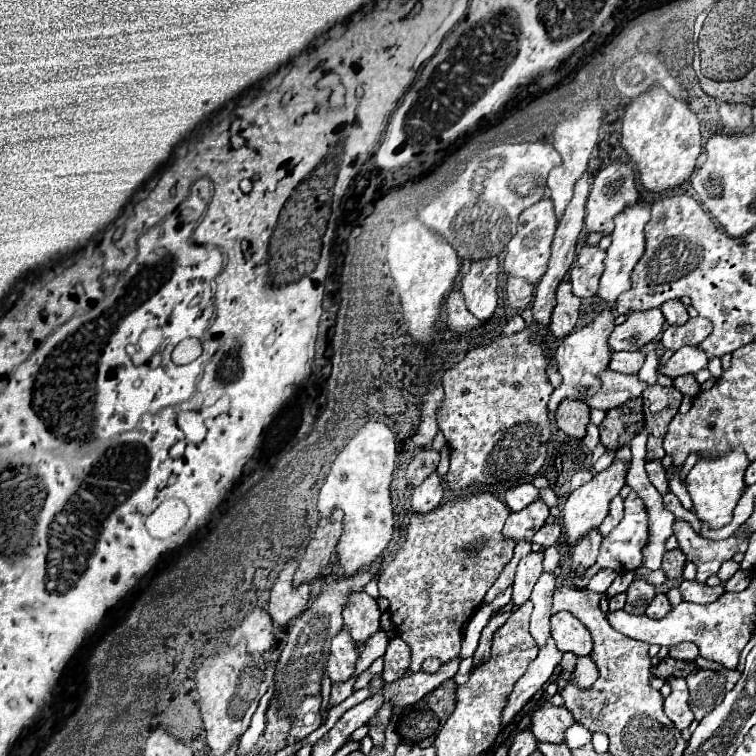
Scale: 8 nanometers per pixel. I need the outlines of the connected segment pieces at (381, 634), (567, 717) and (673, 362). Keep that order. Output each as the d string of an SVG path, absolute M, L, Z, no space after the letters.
M379 629L375 635L371 635L371 637L367 639L367 643L365 643L359 659L357 659L357 671L355 671L355 675L363 673L377 657L381 657L381 655L385 653L387 645L389 645L389 635L387 635L385 631Z
M551 703L541 705L531 717L533 735L537 737L537 741L555 745L565 743L565 731L573 723L573 715L565 707L553 707Z
M685 345L673 353L673 357L661 367L661 373L673 379L679 375L687 375L687 373L695 375L697 371L705 369L707 363L709 363L709 357L705 351L701 351L701 347Z

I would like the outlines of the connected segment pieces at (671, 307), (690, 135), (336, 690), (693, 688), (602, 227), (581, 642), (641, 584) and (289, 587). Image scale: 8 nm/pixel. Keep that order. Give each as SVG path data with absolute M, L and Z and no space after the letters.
M667 301L661 305L661 311L669 325L685 325L689 321L689 313L681 301Z
M655 85L645 95L631 101L623 115L621 147L627 151L643 187L649 193L665 195L683 185L697 165L701 153L701 131L695 113L685 101L671 97L663 87Z
M351 677L346 682L333 683L329 699L329 708L332 708L353 694L353 684L357 677Z
M699 669L697 673L691 673L687 677L687 685L689 685L689 705L695 713L695 719L701 721L707 713L711 713L727 695L727 691L733 687L731 681L731 673L733 671L707 671L707 669Z
M617 161L607 165L595 175L587 197L587 233L601 231L609 235L613 231L613 217L637 201L639 191L635 189L635 171Z
M559 611L551 617L551 637L559 651L571 651L575 655L589 655L593 641L585 625L569 611Z
M635 579L625 593L627 593L625 611L633 615L643 615L655 597L655 587L643 579Z
M287 565L273 589L271 589L271 597L269 597L269 615L273 619L275 625L285 627L291 619L299 617L307 607L309 607L309 583L301 585L299 589L293 589L293 573L295 573L297 565Z

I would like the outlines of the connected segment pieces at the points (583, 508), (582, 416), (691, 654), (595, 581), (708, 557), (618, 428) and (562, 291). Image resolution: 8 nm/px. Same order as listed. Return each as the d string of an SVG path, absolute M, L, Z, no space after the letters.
M613 461L607 471L597 473L589 483L581 485L579 489L575 489L575 491L567 497L567 501L565 501L565 505L563 505L563 521L561 521L561 523L563 523L563 537L559 539L559 551L561 551L563 555L569 555L571 549L573 549L589 531L597 529L597 527L603 523L603 519L605 519L607 513L609 513L609 503L611 503L611 499L613 499L615 495L619 495L621 487L625 485L625 473L627 473L627 465L625 465L623 461Z
M561 401L557 409L557 425L559 429L575 439L583 439L587 433L591 407L585 401Z
M681 643L669 649L669 657L681 659L681 661L695 661L699 657L699 649L693 643Z
M599 571L587 585L587 589L591 591L599 591L599 593L605 593L607 587L612 584L612 582L617 577L617 573L614 571Z
M675 519L673 523L673 535L679 541L681 551L687 555L687 559L691 563L695 563L697 567L697 583L704 583L713 574L716 574L720 566L737 553L745 553L747 549L747 541L745 539L737 539L737 537L729 537L720 541L713 539L705 539L701 535L697 535L687 521L683 519Z
M637 397L633 401L627 401L625 405L611 409L599 431L601 431L601 445L609 451L617 451L623 445L629 445L629 441L645 429L645 415L643 415L643 399Z
M563 281L557 287L557 305L553 309L553 317L551 317L551 325L549 325L549 331L557 339L565 339L573 331L573 327L579 319L579 307L581 307L581 299L571 295L569 281Z

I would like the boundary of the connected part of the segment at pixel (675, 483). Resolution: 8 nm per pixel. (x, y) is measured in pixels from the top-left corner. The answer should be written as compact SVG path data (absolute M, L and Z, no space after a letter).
M673 467L667 471L667 475L671 477L671 479L669 479L669 489L671 489L671 493L681 501L681 505L683 505L685 509L691 509L693 503L691 503L691 497L689 497L689 493L687 493L683 481L679 481L679 475L677 475L677 473L675 473L675 475L671 475L671 473L673 473Z

